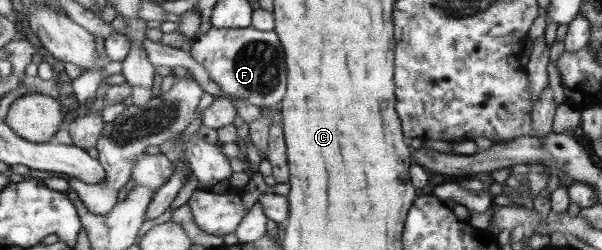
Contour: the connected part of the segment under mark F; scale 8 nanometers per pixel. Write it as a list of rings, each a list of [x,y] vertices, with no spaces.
[[[212,26],[207,32],[201,32],[197,40],[192,41],[189,51],[199,64],[203,64],[211,80],[225,92],[223,97],[215,97],[213,103],[202,112],[201,121],[207,128],[218,129],[232,124],[239,114],[233,100],[243,98],[255,106],[265,107],[268,110],[272,106],[279,105],[284,99],[288,88],[287,53],[284,51],[283,42],[274,30],[263,32],[251,26],[247,28],[215,28]]]

